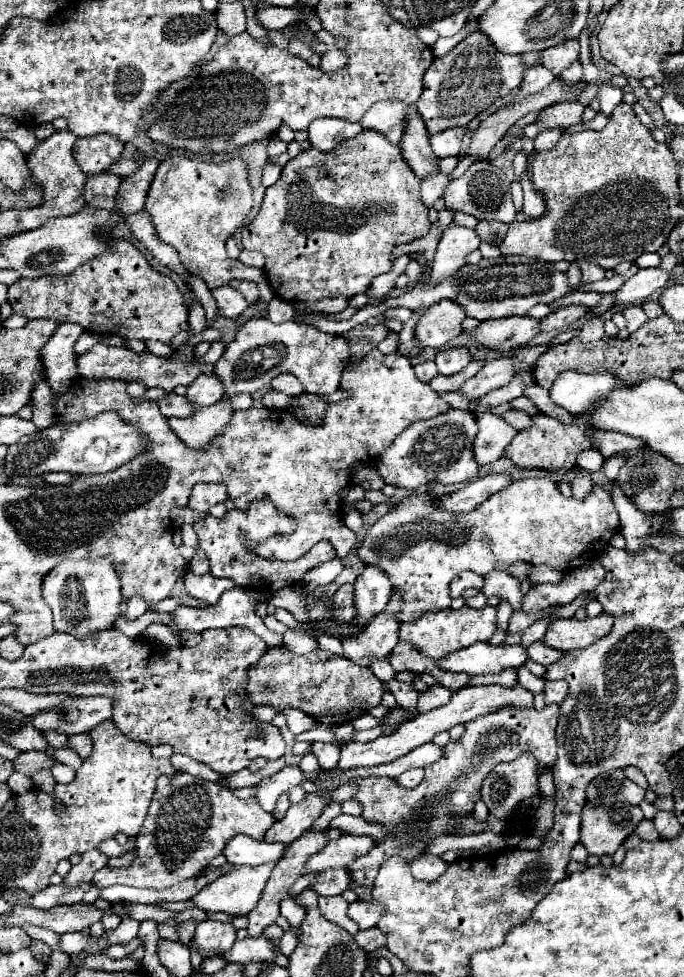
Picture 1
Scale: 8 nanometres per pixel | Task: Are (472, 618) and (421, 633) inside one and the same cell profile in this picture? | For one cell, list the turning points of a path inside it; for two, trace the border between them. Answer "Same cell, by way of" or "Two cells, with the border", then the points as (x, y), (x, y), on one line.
Same cell, by way of (449, 628), (438, 622)

